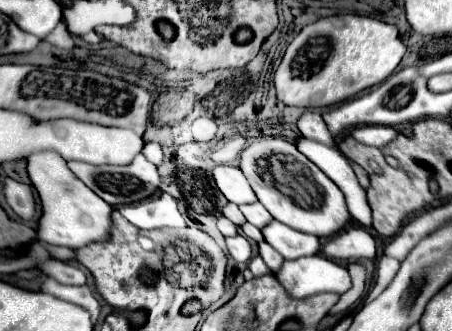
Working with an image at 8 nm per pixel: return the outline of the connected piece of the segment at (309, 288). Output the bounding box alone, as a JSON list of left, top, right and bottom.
[275,255,351,299]

